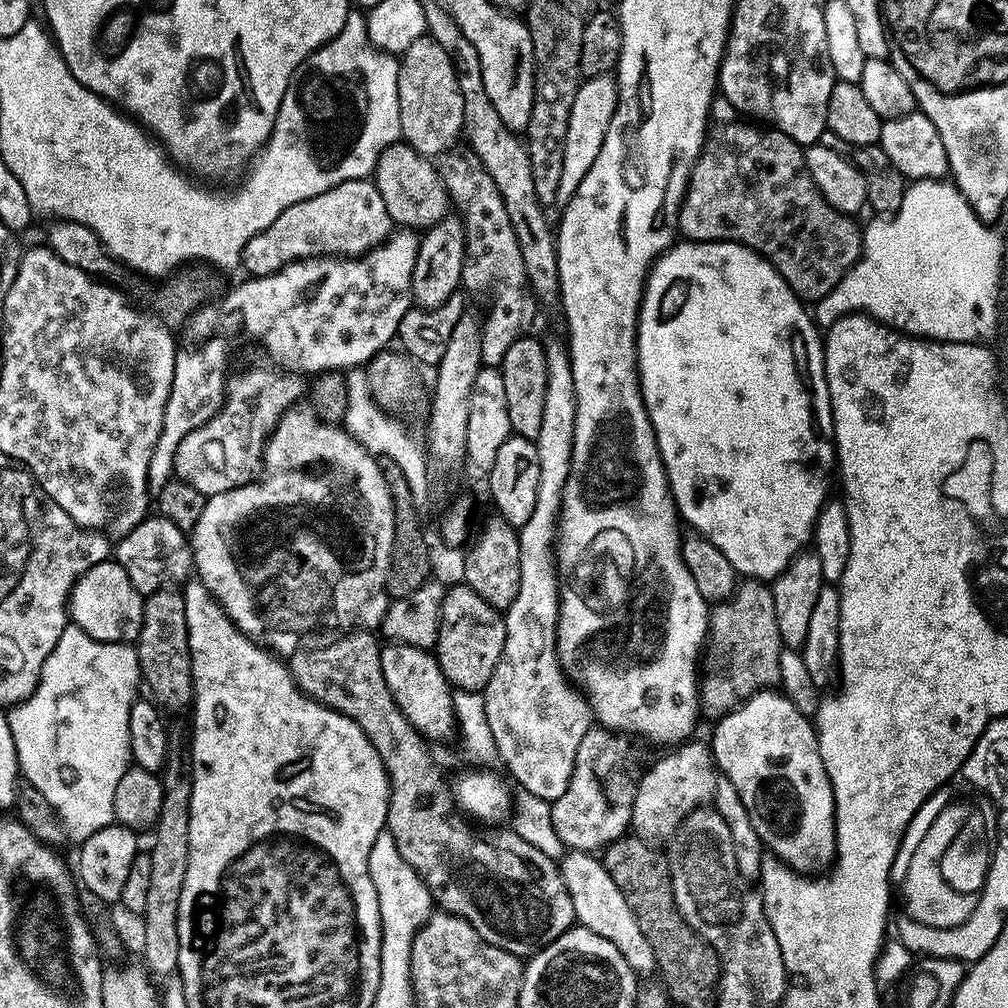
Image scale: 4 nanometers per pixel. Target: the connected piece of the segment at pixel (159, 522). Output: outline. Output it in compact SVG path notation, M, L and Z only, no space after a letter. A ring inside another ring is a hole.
M159 514L149 515L134 530L119 537L114 544L114 559L126 570L134 590L147 598L163 588L176 588L183 585L193 575L192 546L189 537L174 522Z

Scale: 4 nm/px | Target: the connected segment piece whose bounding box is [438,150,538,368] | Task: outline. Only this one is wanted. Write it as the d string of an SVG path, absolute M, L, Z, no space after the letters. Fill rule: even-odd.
M471 150L456 151L444 153L438 171L444 178L449 201L464 222L464 265L460 283L465 293L489 292L492 295L488 313L482 316L482 358L487 367L499 368L502 358L506 358L506 350L510 350L518 338L533 331L538 301L528 285L522 250L518 250L518 238L514 238L514 226L510 226L510 214L506 214L494 178Z

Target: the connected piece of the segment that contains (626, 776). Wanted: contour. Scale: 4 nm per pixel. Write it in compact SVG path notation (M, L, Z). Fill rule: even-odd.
M599 726L589 728L582 742L578 742L578 754L574 758L570 786L566 786L566 794L562 794L562 798L551 801L554 834L558 834L565 849L596 854L613 844L615 840L621 839L631 829L632 807L642 775L640 752L631 743L635 744L627 735Z

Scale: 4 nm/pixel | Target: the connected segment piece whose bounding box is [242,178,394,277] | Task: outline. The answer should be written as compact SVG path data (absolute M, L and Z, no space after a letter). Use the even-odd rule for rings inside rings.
M371 179L343 180L338 186L318 194L314 198L306 198L278 214L262 234L252 234L244 241L242 268L249 277L273 276L280 268L294 263L296 260L311 260L318 256L334 256L337 258L355 258L371 252L384 243L394 231L390 213L386 210L386 202L382 202L382 194L378 194L375 183Z

